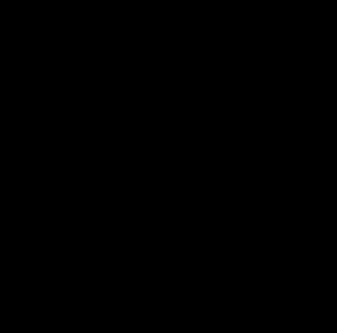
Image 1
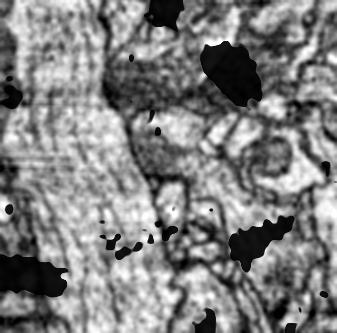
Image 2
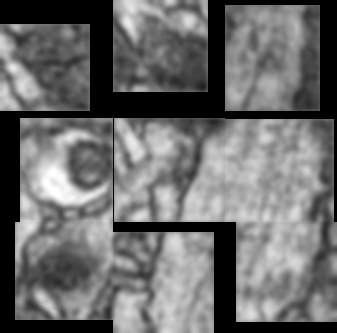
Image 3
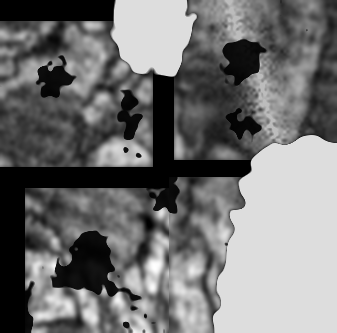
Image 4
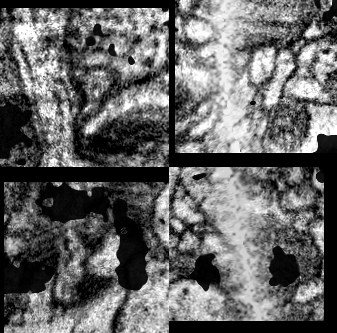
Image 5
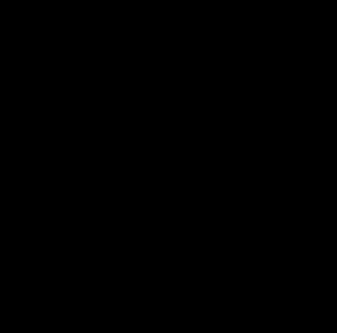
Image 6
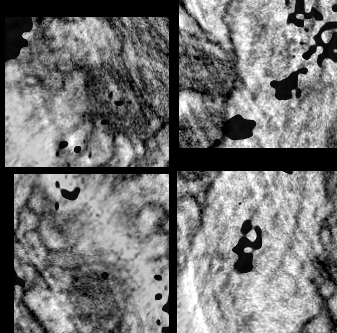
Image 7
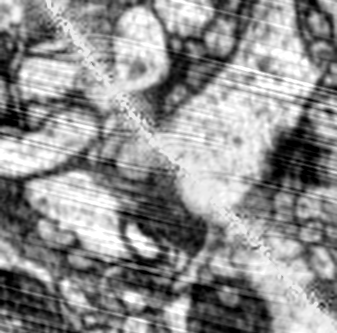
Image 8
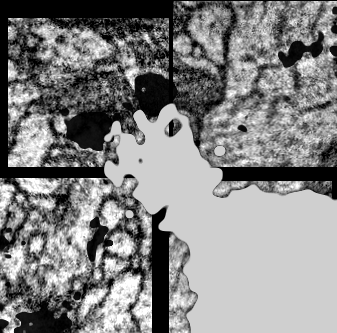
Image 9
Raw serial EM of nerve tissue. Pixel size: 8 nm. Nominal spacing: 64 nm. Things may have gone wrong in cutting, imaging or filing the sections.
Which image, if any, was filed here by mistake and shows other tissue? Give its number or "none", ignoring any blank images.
8

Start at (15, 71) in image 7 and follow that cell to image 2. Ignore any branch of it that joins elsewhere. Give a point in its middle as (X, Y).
(334, 58)

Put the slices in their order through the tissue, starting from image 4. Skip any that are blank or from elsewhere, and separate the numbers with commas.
4, 5, 3, 2, 9, 7

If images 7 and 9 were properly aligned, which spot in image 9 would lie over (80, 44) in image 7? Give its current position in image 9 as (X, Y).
(74, 52)

